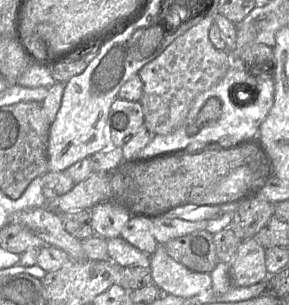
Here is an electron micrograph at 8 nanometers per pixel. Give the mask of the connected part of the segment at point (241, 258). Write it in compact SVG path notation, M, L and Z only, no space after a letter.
M253 238L241 242L234 260L229 264L232 286L247 287L268 278L265 251L266 248Z

